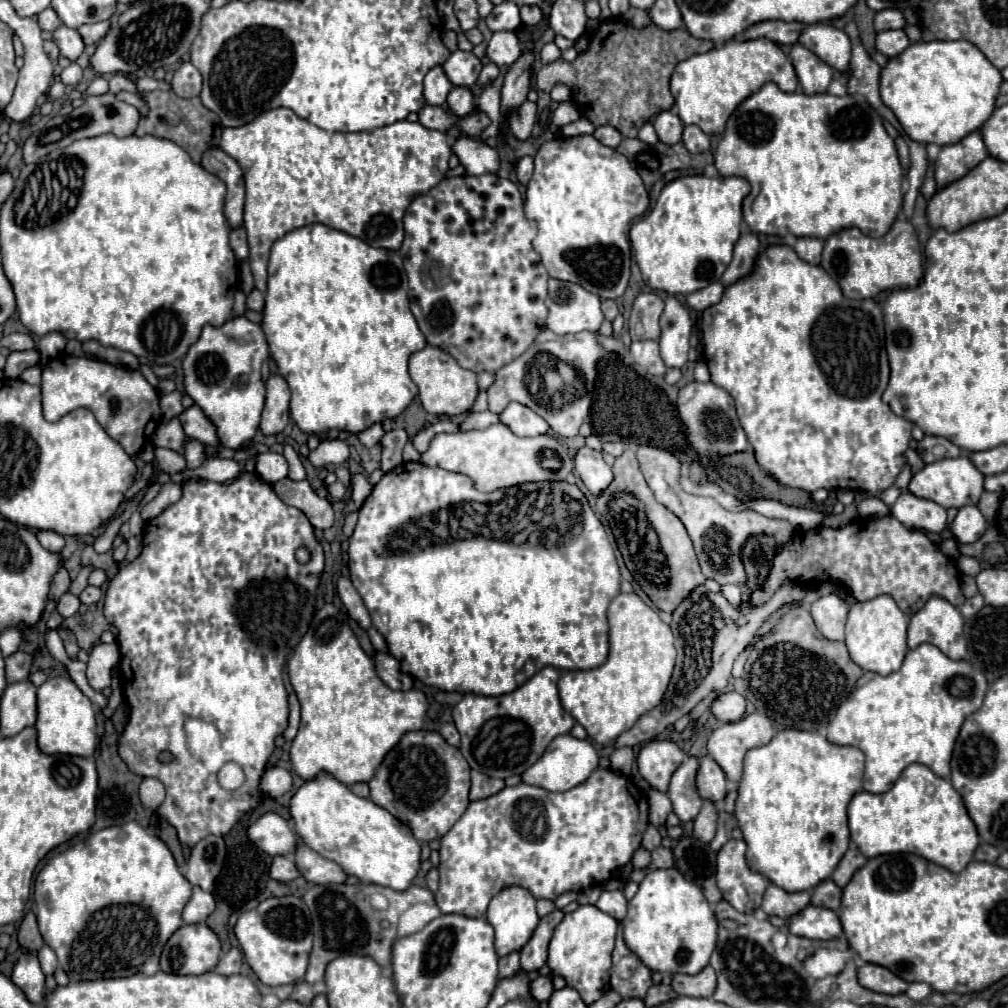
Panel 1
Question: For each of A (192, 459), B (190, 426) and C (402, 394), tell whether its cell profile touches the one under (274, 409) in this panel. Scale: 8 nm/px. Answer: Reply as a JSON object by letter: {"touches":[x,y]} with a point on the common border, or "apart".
{"A":"apart","B":"apart","C":{"touches":[289,392]}}

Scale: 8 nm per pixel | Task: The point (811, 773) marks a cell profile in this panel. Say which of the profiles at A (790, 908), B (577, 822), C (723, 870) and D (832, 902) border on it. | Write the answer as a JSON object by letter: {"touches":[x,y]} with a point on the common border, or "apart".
{"A":{"touches":[786,889]},"B":"apart","C":{"touches":[750,866]},"D":{"touches":[820,882]}}

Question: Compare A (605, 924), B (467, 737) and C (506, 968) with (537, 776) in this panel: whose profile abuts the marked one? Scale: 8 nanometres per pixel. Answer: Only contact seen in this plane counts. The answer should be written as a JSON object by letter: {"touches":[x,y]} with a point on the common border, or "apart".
{"A":"apart","B":{"touches":[543,753]},"C":"apart"}

